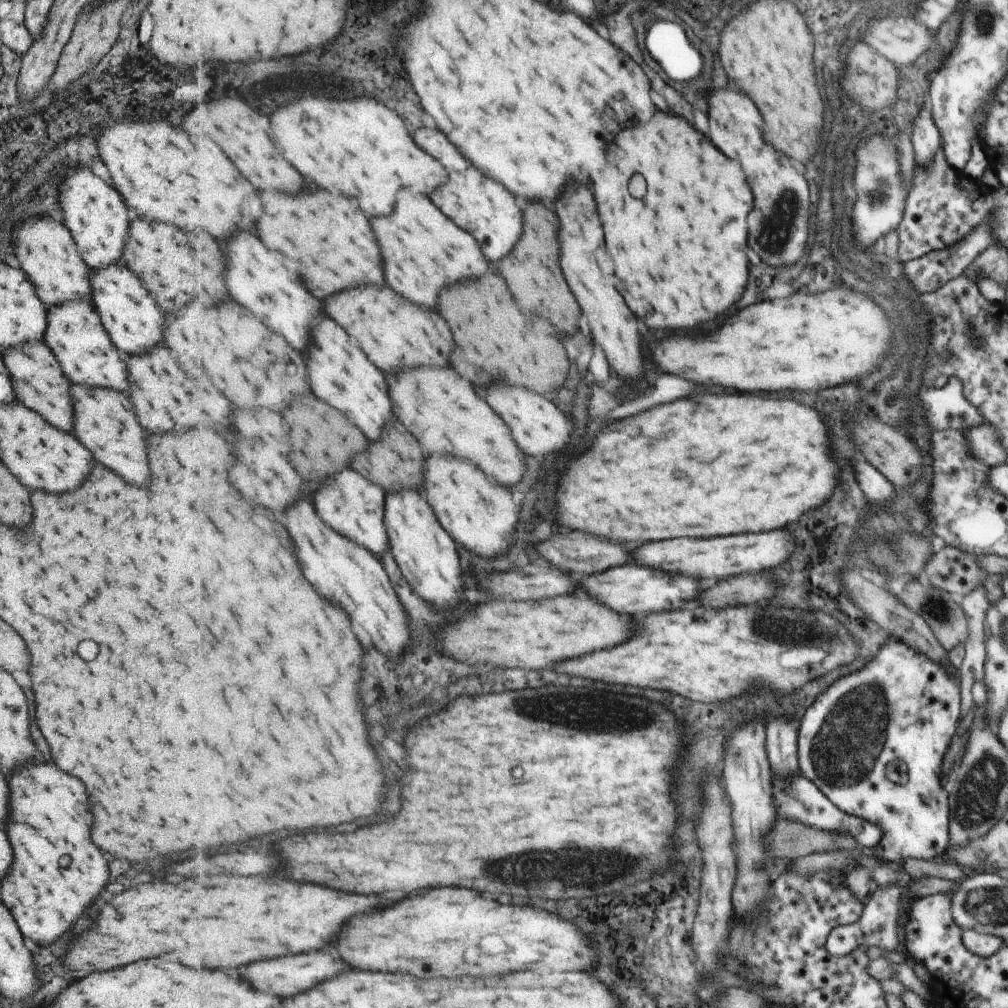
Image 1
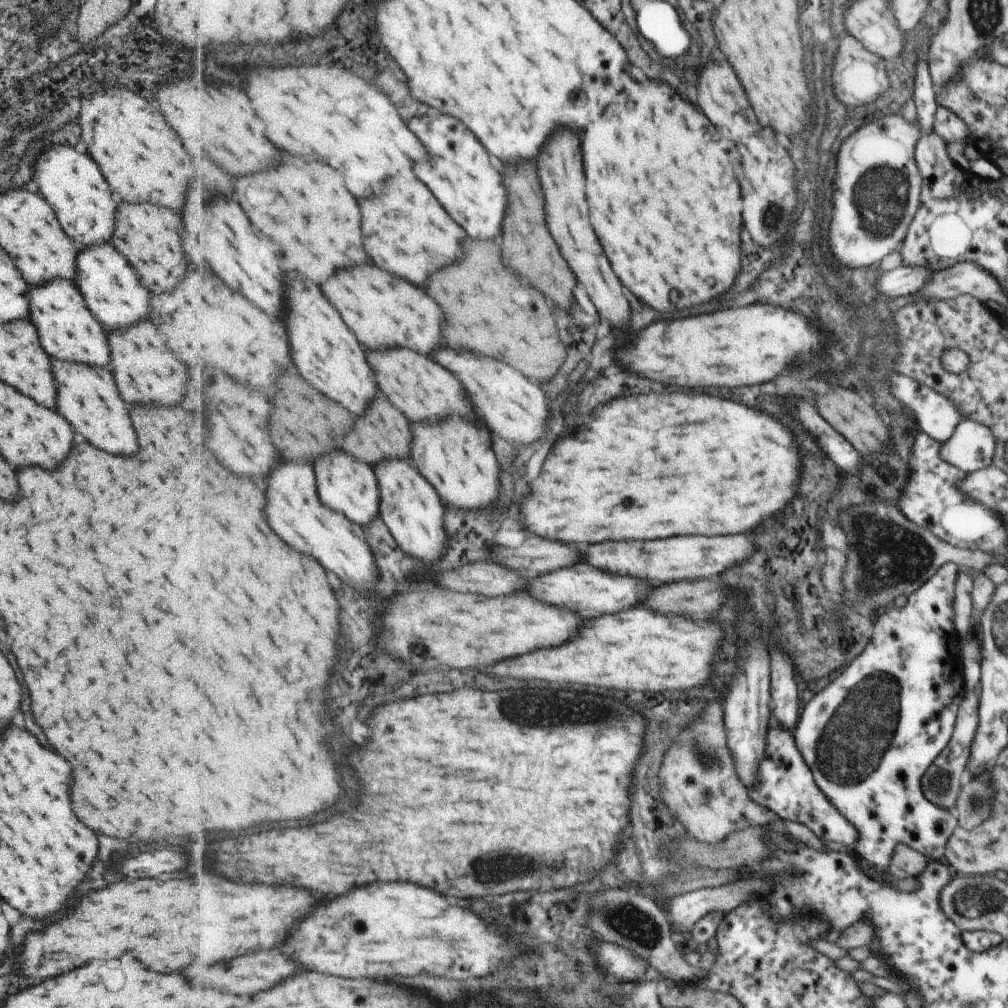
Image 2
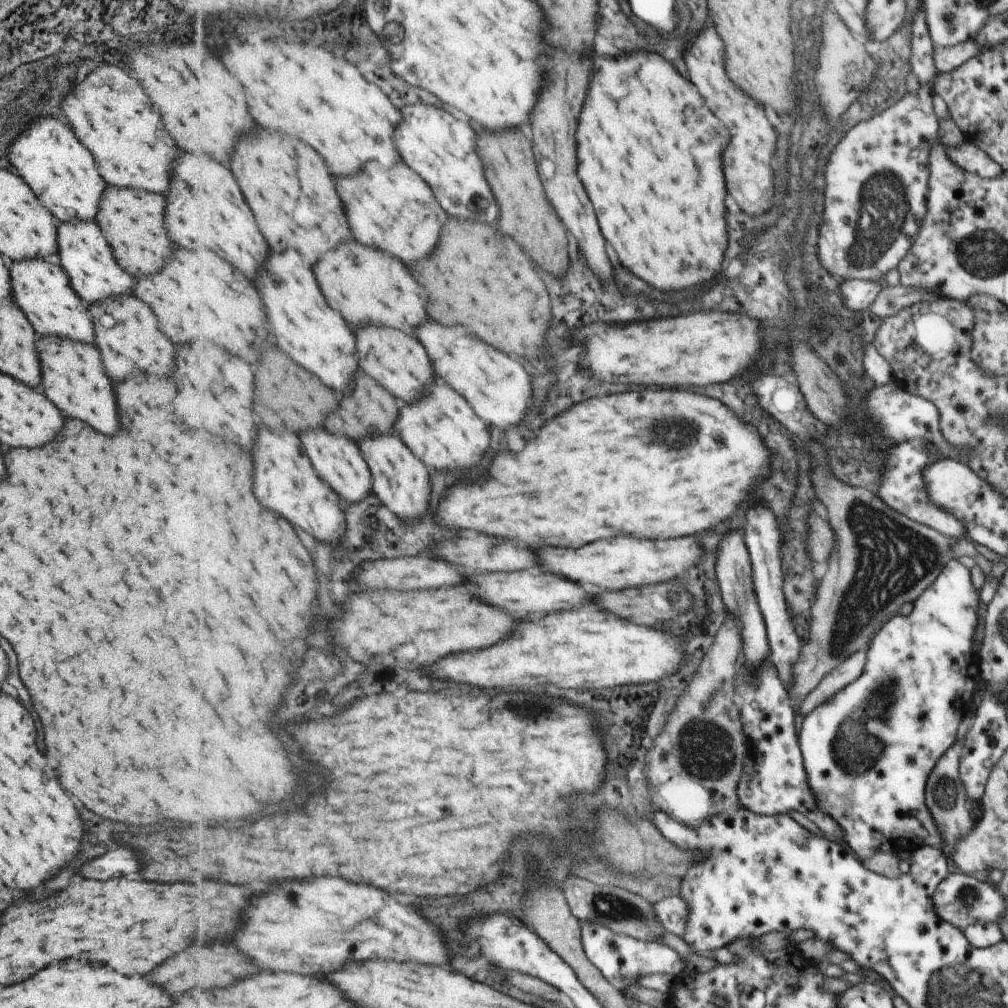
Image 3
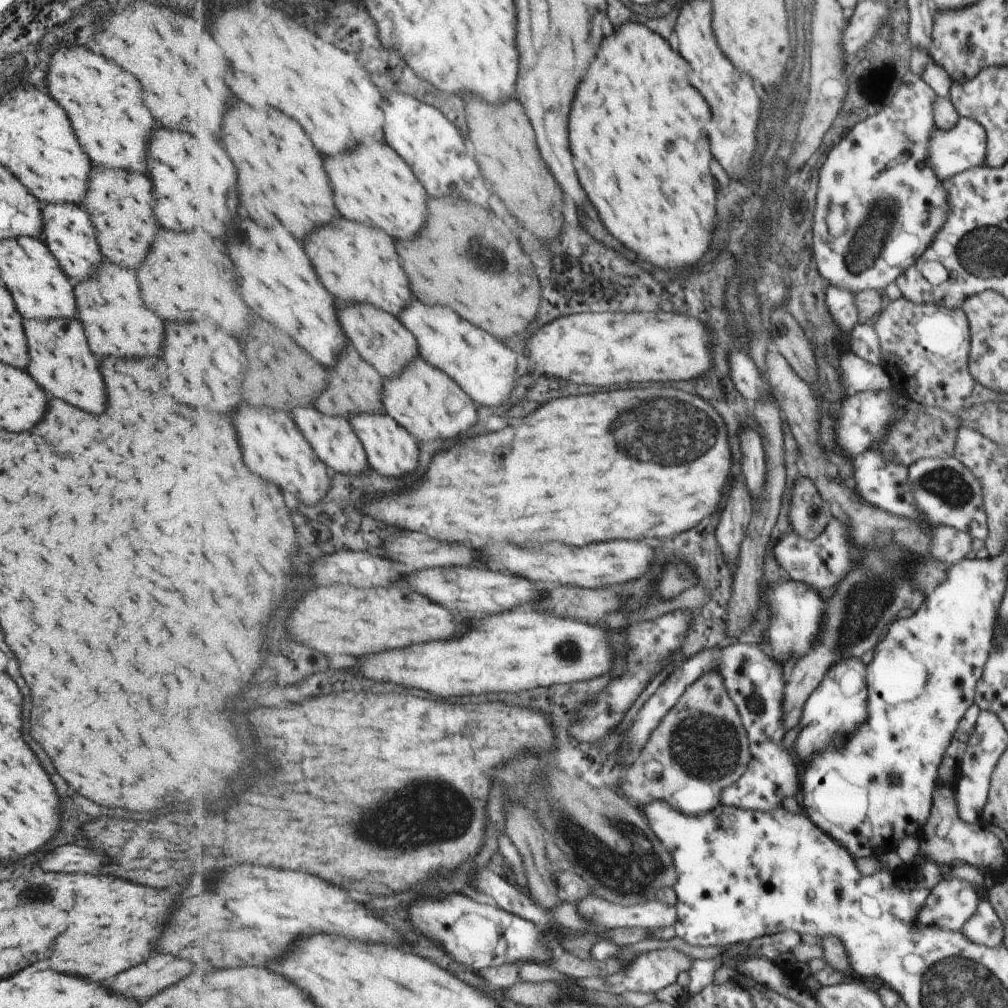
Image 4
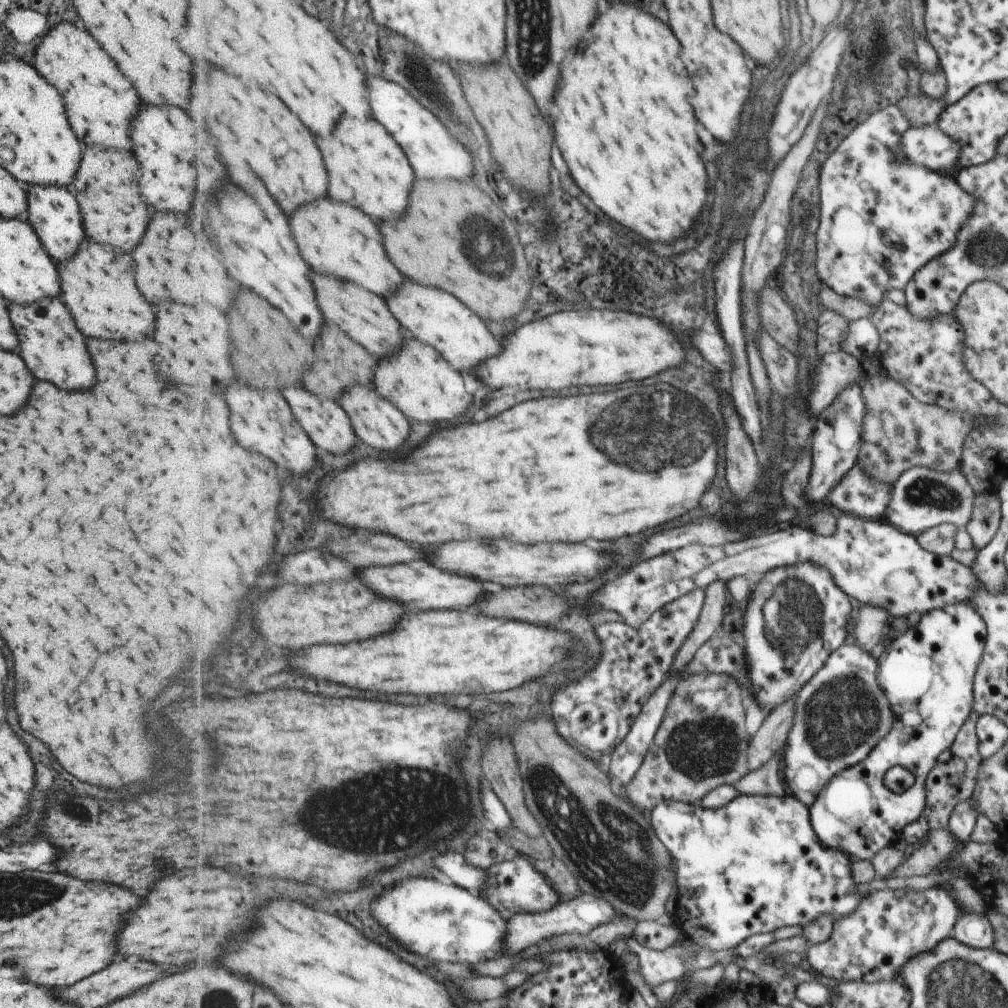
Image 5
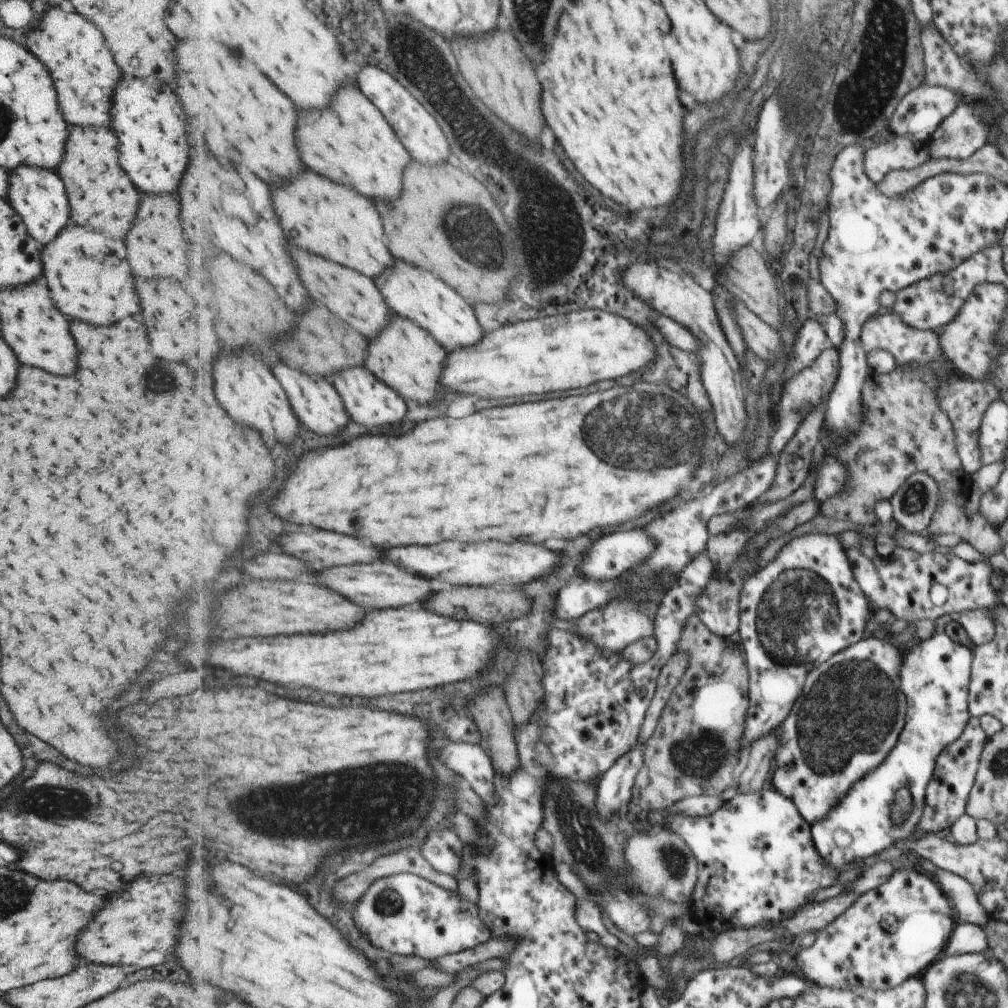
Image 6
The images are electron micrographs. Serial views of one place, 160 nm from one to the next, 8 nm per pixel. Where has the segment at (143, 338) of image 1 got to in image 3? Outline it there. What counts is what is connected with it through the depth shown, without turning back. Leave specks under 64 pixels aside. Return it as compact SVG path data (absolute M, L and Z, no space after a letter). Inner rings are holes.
M74 219L73 223L56 223L56 262L68 276L71 288L85 305L101 303L101 300L117 294L127 294L133 288L131 276L127 276L113 260L107 242L93 222Z

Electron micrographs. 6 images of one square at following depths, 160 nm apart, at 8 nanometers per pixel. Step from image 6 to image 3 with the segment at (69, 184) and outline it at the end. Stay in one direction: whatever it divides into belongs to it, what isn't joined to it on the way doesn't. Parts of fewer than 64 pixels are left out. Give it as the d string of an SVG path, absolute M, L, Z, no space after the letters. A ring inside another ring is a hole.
M111 186L103 190L103 200L99 200L99 214L95 214L95 222L103 232L107 244L111 246L119 268L129 272L131 276L147 276L151 272L157 272L169 256L171 242L167 240L163 230L163 208L163 196L159 194L133 188L121 190Z

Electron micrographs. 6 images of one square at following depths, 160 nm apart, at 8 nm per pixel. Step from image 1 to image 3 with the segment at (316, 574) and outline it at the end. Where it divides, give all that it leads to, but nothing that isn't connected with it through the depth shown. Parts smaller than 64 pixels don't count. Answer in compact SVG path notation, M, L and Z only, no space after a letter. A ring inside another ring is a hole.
M259 428L259 444L255 444L255 494L261 504L281 512L287 520L301 526L319 540L339 542L343 532L346 534L346 518L341 498L323 480L317 476L311 460L303 452L301 438L291 432L273 432Z

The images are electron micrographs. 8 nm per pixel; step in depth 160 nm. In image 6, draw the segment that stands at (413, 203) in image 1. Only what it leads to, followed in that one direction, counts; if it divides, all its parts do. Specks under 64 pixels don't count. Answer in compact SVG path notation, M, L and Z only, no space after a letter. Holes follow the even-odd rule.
M347 84L347 88L343 88L343 92L335 96L335 104L331 104L331 108L325 108L323 112L299 110L299 150L303 152L303 160L307 160L307 166L311 166L315 172L341 184L345 180L345 184L353 186L361 194L379 200L395 200L401 194L403 170L411 162L411 154L401 144L387 118L381 114L379 108L375 108L375 104L361 92L357 84Z

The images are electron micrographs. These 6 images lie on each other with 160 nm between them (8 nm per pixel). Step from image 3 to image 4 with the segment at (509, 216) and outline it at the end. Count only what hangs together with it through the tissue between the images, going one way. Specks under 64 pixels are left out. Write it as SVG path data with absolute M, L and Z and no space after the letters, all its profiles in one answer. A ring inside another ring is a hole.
M469 96L466 108L471 142L477 150L477 158L483 162L483 168L491 170L493 186L497 186L497 190L503 188L503 192L511 192L497 196L507 204L511 214L515 214L527 228L533 230L533 235L543 240L559 238L565 224L563 192L547 170L537 146L533 124L525 114L523 104L517 98L505 100L503 104L489 104L477 96Z

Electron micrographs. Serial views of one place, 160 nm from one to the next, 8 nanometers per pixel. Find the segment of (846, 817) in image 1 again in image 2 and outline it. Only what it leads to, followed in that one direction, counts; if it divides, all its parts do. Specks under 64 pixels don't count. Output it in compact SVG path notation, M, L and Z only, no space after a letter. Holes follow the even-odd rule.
M781 725L771 726L767 733L766 758L762 760L761 772L759 772L758 783L749 790L750 797L761 806L771 809L778 814L781 819L796 821L807 826L819 839L823 841L836 841L853 850L859 840L859 831L832 806L827 795L819 788L816 783L813 771L805 762L804 756L799 750L793 732Z

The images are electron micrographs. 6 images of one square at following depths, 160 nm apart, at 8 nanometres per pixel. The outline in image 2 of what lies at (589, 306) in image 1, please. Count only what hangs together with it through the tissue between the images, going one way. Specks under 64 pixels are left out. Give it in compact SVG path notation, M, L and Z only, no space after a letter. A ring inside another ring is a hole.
M563 128L547 148L543 148L543 156L539 156L539 176L543 190L547 192L547 222L551 224L551 234L559 240L565 258L569 260L577 278L587 286L591 300L599 308L601 316L607 316L615 328L627 326L631 318L631 304L623 294L621 280L611 268L611 262L591 226L589 220L589 204L585 196L585 166L581 156L579 134Z

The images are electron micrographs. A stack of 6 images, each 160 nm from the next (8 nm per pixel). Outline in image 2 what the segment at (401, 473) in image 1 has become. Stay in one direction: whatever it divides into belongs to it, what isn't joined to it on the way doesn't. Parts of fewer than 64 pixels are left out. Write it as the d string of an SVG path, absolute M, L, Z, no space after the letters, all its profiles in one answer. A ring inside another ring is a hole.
M381 395L371 408L357 418L355 428L349 432L345 440L345 451L356 459L367 461L371 466L387 459L411 459L410 450L414 442L411 420L399 410L387 396Z

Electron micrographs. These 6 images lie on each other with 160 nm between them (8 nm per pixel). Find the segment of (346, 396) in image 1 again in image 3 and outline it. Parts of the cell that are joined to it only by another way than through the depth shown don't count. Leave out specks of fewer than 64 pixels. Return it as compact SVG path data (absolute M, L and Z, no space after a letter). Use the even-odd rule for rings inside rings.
M295 248L287 250L287 254L271 252L255 284L259 294L263 294L263 304L267 304L267 316L271 316L271 330L277 336L279 346L309 372L315 372L327 386L347 392L353 372L359 366L357 340L345 318L327 304L319 282L303 256Z

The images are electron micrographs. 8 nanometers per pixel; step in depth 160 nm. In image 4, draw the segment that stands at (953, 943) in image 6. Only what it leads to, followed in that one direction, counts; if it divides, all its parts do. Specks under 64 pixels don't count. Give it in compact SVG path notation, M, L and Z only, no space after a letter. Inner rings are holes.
M987 900L978 904L974 914L966 920L959 932L967 939L974 941L975 944L987 948L995 948L1001 945L1004 935L1002 921L999 920Z

